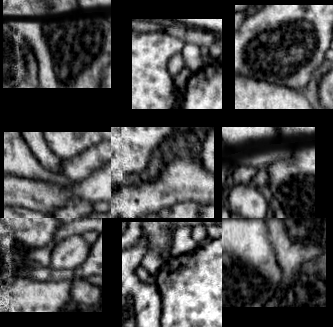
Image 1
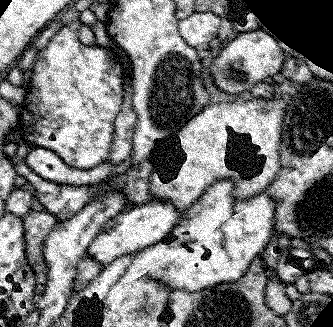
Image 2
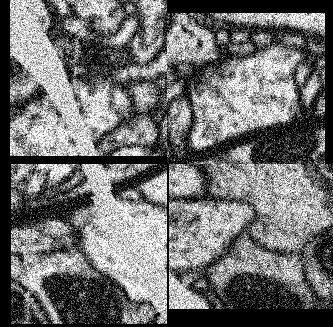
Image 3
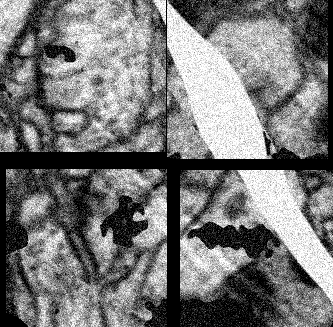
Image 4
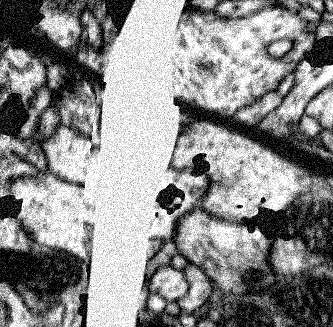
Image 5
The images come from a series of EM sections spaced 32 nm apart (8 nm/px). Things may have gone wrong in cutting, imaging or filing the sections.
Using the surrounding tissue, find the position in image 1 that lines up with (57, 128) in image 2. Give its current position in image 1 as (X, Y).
(183, 291)

